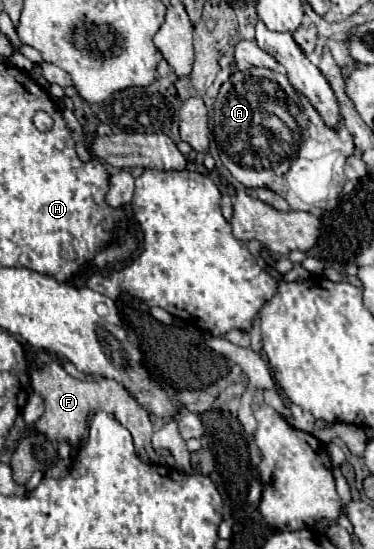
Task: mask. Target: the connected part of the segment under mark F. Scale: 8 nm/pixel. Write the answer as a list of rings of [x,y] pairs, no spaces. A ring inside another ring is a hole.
[[[52,360],[50,364],[44,364],[40,370],[30,372],[30,384],[32,384],[32,390],[44,400],[44,414],[38,418],[34,426],[48,440],[66,440],[74,446],[84,436],[86,420],[92,412],[100,412],[100,410],[114,412],[114,418],[132,434],[140,460],[148,464],[158,462],[158,456],[150,444],[152,432],[154,432],[150,416],[146,416],[146,412],[138,408],[138,402],[134,400],[134,396],[130,396],[130,392],[126,392],[126,388],[122,388],[122,384],[118,384],[116,380],[110,380],[110,378],[76,380],[62,368],[58,360]]]

